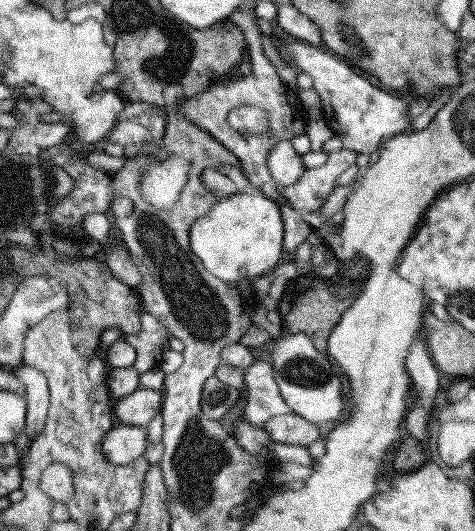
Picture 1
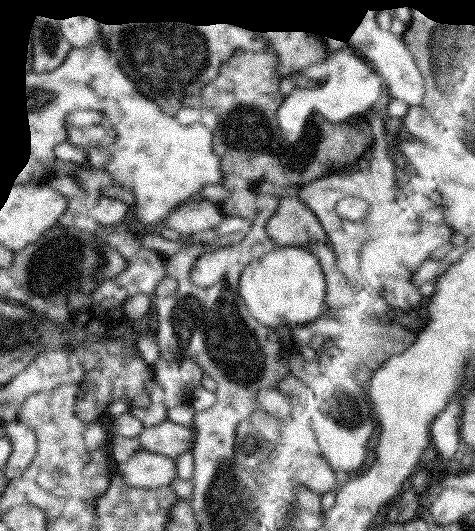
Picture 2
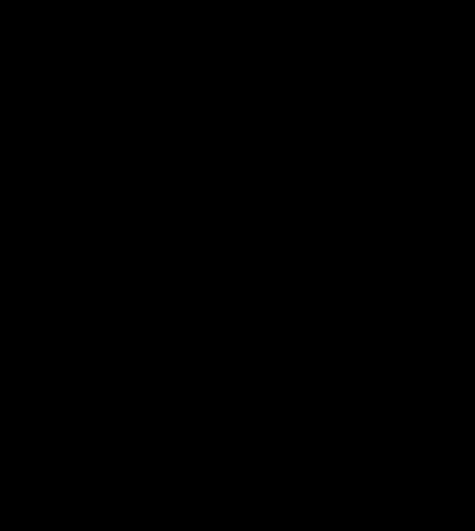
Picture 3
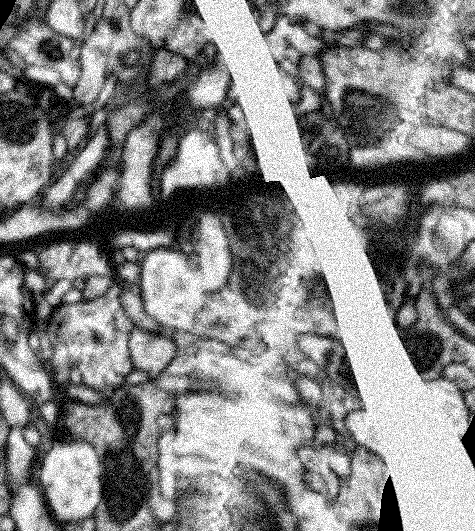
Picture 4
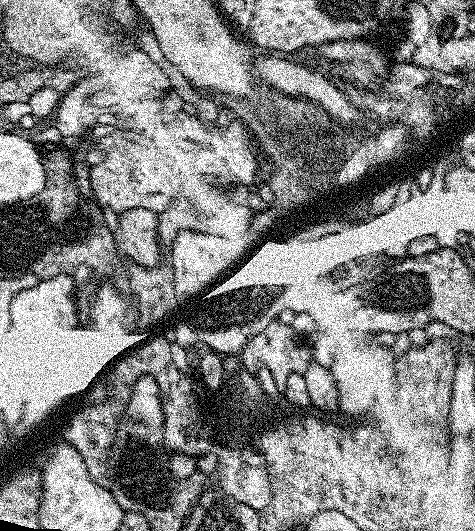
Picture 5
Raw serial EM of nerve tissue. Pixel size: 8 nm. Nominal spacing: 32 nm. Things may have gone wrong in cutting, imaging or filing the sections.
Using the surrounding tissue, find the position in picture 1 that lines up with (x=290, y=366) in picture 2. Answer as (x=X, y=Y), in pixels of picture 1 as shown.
(x=252, y=319)

